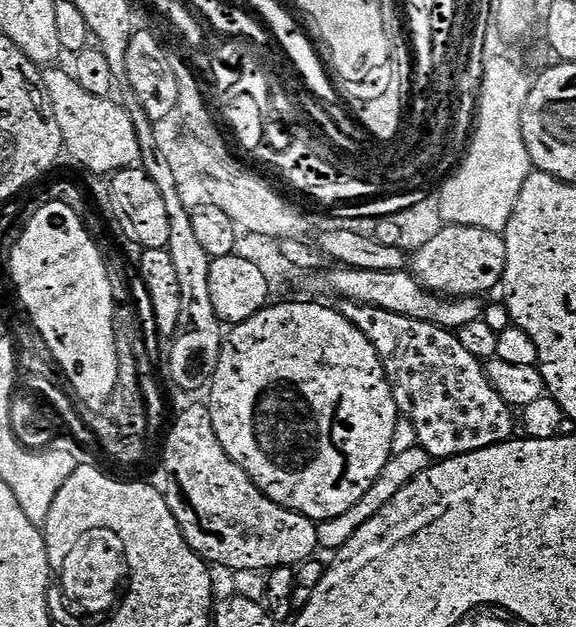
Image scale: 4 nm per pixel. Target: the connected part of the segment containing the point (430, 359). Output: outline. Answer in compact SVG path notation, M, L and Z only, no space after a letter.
M379 312L379 326L371 326L371 330L366 330L363 335L374 344L375 351L379 353L400 415L406 421L408 418L415 429L414 441L433 460L477 452L481 448L495 446L498 442L506 442L516 433L516 419L515 422L511 419L512 407L493 388L487 378L484 363L474 358L452 331L404 314Z

